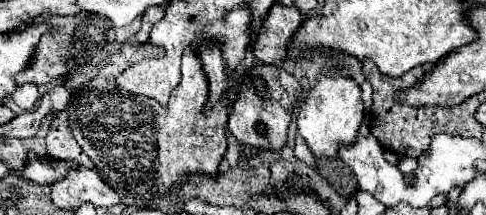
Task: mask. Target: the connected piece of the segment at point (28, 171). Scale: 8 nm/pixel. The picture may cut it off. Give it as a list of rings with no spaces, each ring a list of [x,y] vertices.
[[[31,154],[25,170],[17,172],[17,174],[23,174],[27,180],[33,180],[39,184],[53,184],[53,182],[61,180],[67,174],[67,170],[73,166],[75,166],[75,162],[63,162],[63,160],[47,160],[45,162]]]

